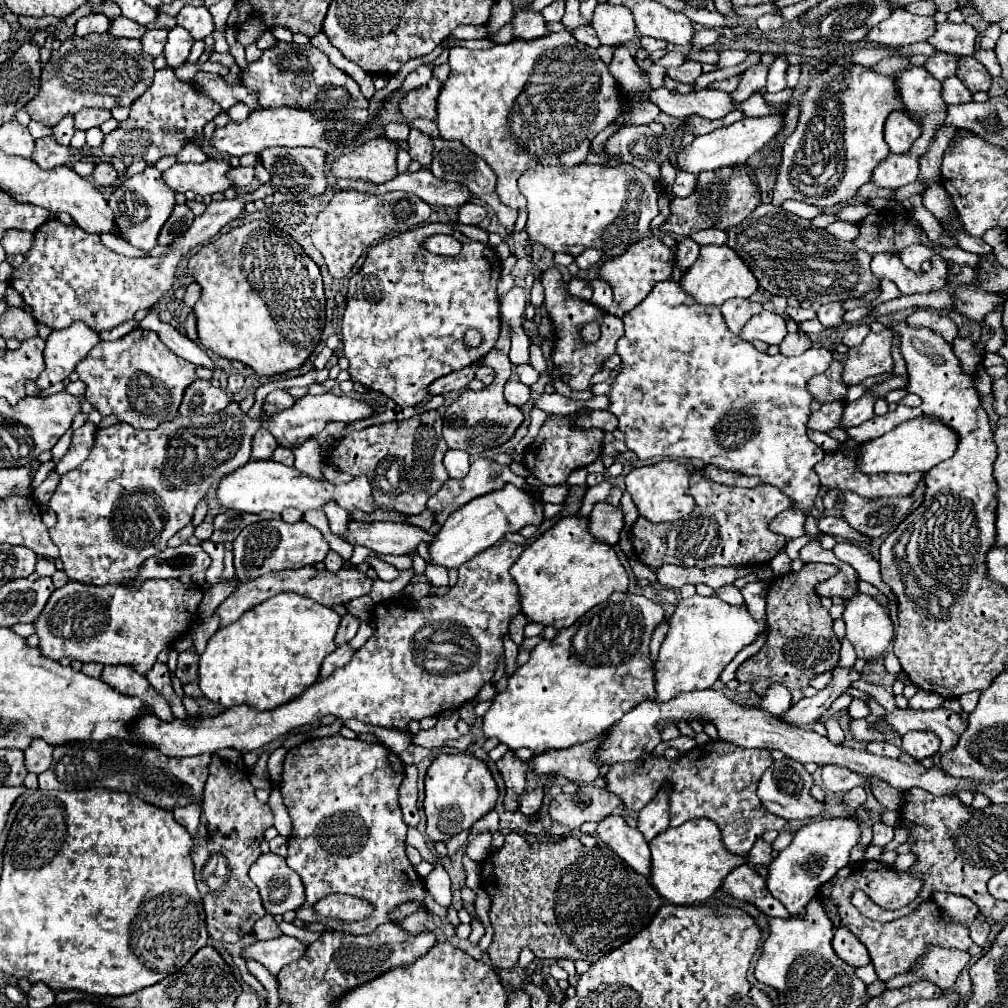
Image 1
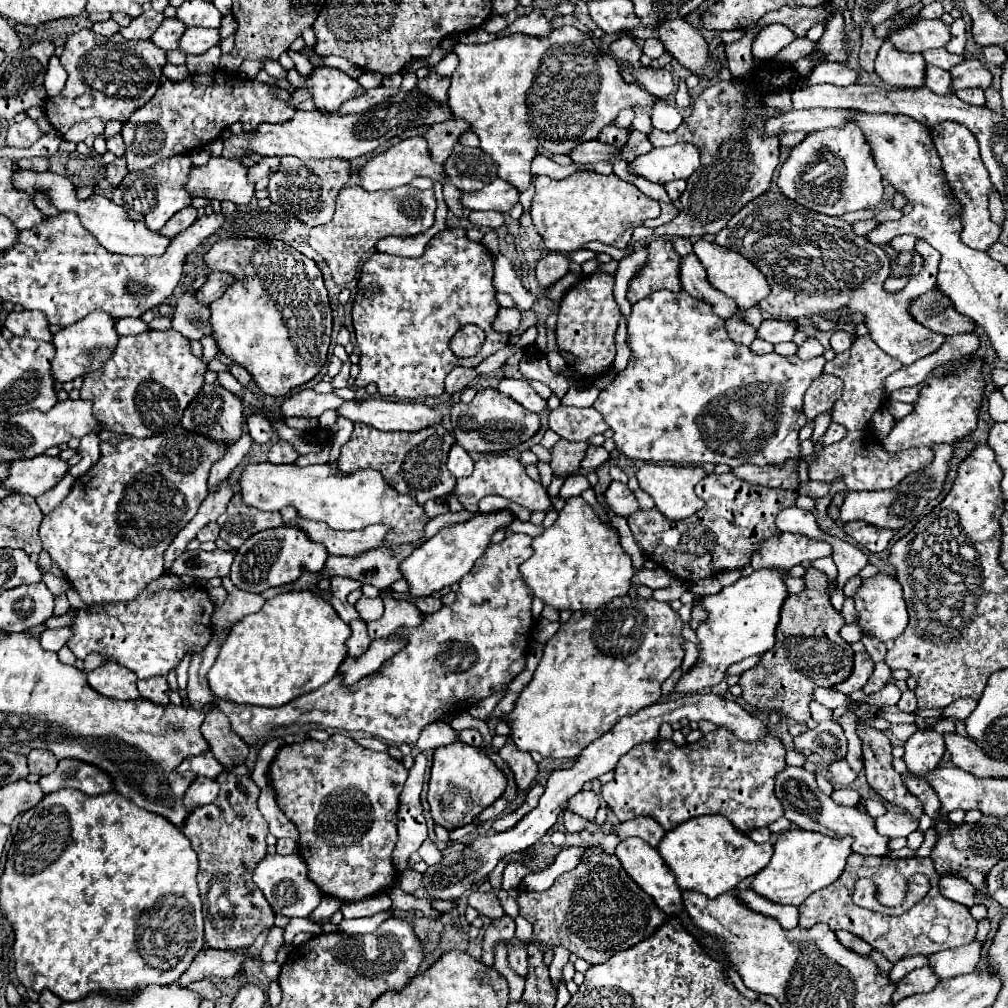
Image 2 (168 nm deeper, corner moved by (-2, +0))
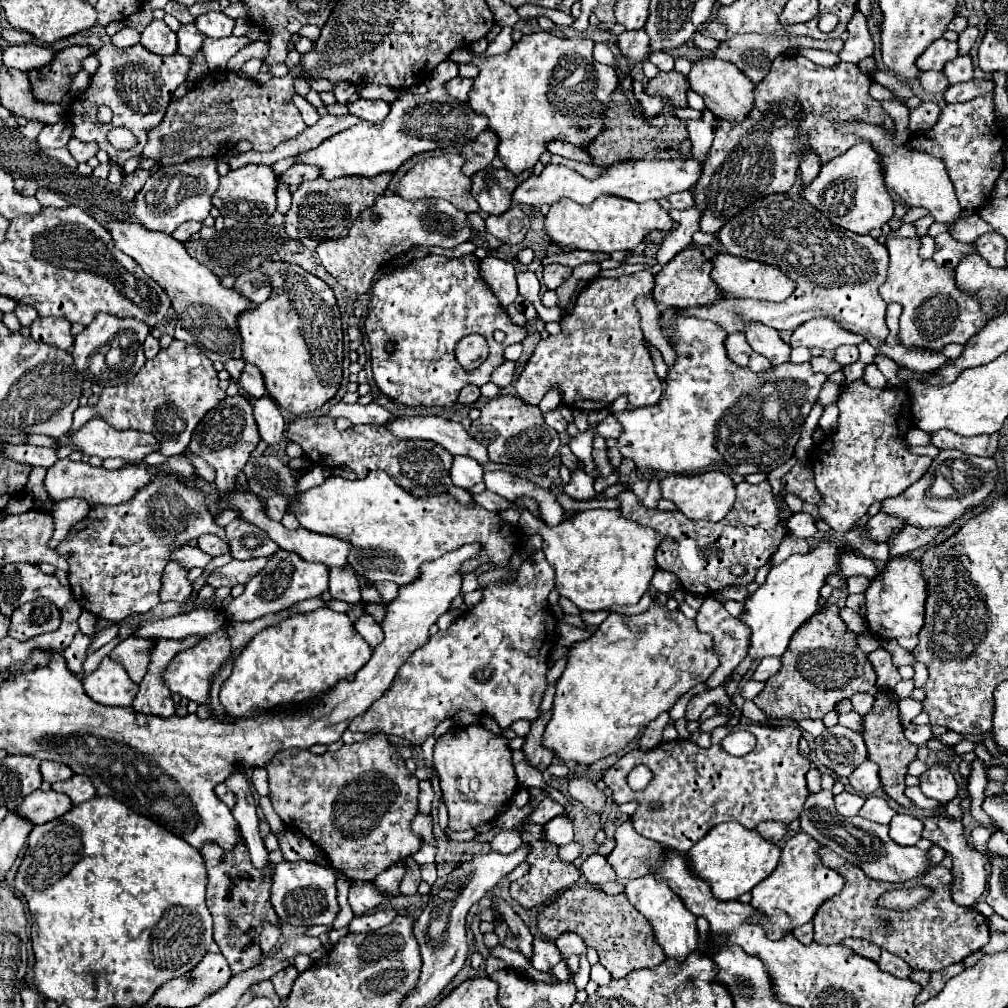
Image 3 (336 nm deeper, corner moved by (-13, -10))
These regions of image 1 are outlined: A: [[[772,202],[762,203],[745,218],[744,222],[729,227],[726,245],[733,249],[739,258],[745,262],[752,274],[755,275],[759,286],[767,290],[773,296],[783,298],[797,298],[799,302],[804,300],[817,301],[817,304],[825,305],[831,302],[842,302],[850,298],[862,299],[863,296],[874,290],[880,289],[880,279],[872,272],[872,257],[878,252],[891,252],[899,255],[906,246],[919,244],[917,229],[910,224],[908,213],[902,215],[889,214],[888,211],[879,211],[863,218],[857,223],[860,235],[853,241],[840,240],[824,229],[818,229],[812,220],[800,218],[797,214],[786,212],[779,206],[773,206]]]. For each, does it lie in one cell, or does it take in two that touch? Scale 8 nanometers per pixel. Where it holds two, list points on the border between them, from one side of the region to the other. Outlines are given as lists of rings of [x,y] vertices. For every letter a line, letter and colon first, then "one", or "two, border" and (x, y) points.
A: two, border (852, 243), (864, 249), (872, 256)

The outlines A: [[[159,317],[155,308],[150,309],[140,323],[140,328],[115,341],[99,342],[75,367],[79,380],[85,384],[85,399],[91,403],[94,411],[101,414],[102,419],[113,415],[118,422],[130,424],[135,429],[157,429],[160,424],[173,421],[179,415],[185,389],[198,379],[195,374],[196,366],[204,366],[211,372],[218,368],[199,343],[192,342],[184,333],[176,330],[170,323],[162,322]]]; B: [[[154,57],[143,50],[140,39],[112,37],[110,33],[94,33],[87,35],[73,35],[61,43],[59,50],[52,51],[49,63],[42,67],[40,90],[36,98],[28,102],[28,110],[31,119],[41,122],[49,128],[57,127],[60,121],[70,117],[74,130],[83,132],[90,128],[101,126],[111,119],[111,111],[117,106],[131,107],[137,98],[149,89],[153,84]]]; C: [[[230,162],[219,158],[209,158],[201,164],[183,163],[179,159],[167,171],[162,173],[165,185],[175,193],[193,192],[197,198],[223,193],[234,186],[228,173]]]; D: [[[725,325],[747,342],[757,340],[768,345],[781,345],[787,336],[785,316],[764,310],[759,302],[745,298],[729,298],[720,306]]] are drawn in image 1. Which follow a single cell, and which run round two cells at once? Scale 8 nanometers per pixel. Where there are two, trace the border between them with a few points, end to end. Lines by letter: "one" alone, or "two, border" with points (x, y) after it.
A: two, border (140, 328), (154, 331), (173, 352), (189, 361), (195, 367)
B: two, border (109, 110), (103, 108), (83, 108), (71, 118)
C: one
D: two, border (763, 310), (755, 314), (744, 325), (740, 334)

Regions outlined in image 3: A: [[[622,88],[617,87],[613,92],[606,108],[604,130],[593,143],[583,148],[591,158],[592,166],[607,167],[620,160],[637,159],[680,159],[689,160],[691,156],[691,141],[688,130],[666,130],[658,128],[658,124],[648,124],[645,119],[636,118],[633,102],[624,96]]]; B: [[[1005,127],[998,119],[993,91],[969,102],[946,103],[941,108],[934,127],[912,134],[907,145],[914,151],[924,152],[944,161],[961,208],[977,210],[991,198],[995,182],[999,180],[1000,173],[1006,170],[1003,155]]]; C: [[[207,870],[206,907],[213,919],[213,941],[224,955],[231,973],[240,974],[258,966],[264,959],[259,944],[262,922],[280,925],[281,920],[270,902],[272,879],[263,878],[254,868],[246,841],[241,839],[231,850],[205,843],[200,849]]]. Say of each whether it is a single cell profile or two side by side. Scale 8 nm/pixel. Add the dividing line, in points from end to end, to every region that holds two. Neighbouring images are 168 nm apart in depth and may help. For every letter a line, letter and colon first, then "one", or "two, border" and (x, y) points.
A: one
B: one
C: one

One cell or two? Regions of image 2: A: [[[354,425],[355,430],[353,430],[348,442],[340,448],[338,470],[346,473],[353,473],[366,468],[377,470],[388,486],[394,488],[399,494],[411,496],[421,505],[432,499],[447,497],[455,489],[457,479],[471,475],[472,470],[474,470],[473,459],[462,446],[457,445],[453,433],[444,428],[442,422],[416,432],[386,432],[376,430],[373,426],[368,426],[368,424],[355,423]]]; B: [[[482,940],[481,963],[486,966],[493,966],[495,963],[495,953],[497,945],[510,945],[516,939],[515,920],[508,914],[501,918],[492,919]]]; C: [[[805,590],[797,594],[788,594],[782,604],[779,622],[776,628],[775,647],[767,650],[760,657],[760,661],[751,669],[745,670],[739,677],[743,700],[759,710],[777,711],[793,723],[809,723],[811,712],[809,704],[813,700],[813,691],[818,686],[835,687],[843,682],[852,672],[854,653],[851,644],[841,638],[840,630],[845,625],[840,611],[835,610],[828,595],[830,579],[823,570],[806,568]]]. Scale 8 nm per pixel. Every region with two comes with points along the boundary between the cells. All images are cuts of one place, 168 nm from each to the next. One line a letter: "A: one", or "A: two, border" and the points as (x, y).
A: two, border (455, 442), (448, 451), (446, 467), (456, 479)
B: one
C: one

